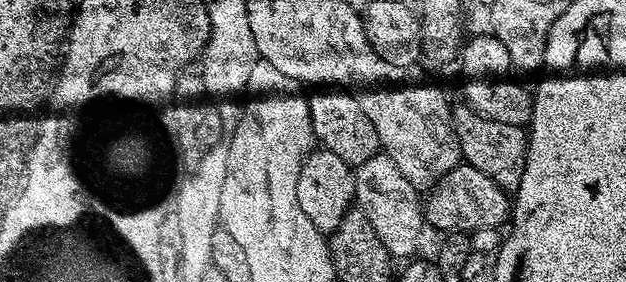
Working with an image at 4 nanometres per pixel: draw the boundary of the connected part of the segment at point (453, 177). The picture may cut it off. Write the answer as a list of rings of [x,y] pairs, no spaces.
[[[467,163],[457,164],[443,178],[439,178],[436,186],[428,189],[423,200],[423,220],[433,228],[441,227],[442,233],[464,232],[471,234],[475,230],[483,230],[483,226],[501,228],[511,216],[511,196],[494,180],[487,178],[483,170],[475,170],[475,166]]]

